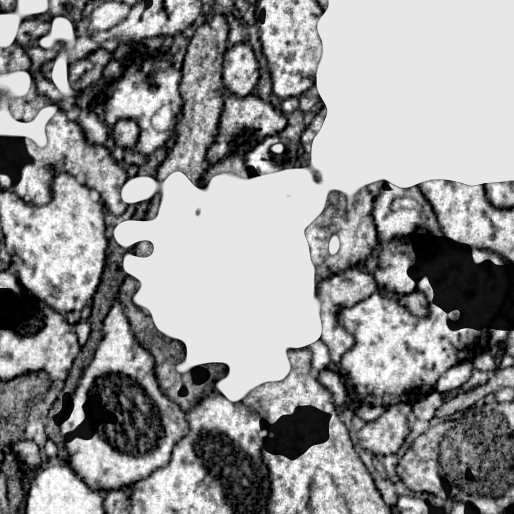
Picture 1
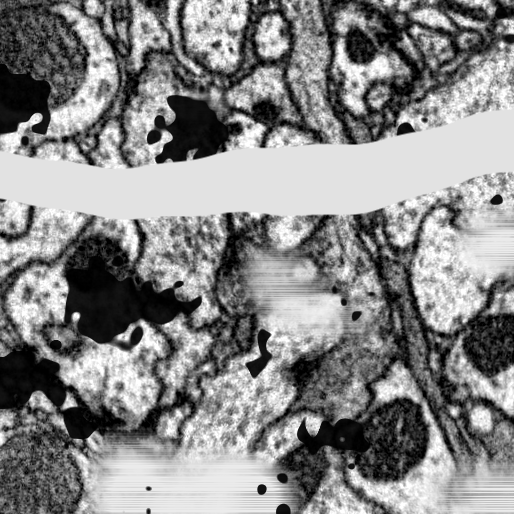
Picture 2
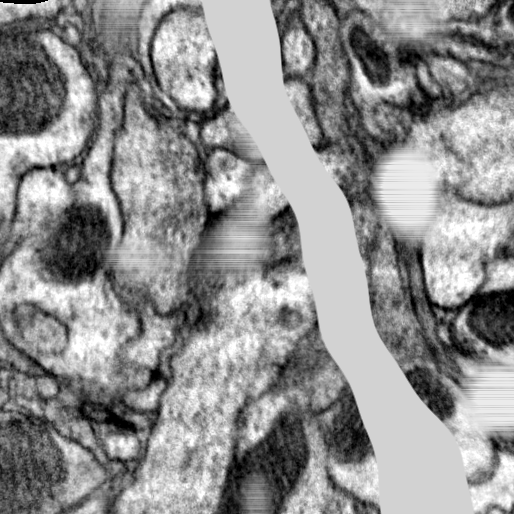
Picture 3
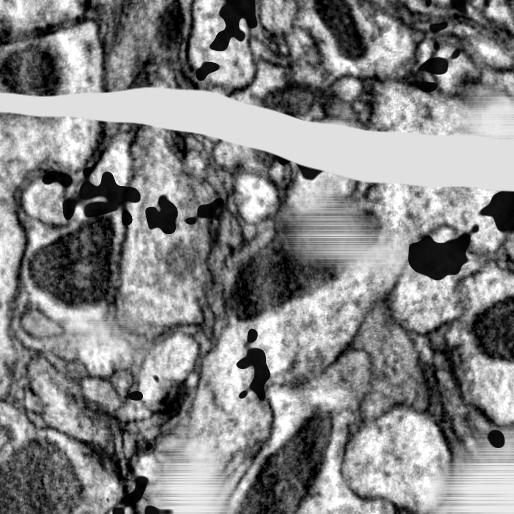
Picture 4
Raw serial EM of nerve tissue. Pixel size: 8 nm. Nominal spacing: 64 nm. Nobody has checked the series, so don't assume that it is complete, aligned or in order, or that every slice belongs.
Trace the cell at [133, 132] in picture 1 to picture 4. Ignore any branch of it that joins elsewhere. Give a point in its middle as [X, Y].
[349, 89]

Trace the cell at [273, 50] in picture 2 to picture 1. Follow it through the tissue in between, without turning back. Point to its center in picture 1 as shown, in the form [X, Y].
[240, 69]

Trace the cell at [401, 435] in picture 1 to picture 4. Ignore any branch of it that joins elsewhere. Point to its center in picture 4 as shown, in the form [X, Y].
[147, 470]

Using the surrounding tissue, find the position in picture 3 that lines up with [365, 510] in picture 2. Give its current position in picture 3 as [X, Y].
[338, 496]

